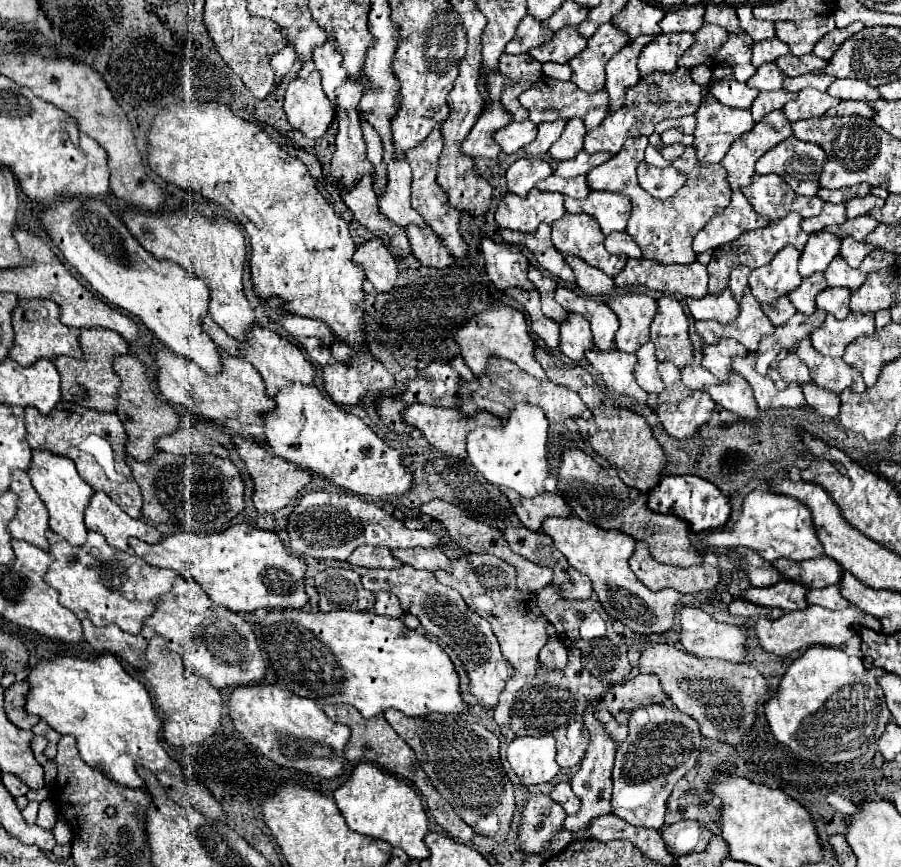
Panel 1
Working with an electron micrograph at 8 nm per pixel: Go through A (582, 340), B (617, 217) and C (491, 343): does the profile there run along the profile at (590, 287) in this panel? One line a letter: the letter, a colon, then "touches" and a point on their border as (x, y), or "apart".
A: apart
B: apart
C: apart

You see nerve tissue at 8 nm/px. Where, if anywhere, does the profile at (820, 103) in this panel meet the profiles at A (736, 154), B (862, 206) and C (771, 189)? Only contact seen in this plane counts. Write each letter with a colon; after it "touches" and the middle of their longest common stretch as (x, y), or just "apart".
A: touches (786, 116)
B: apart
C: apart

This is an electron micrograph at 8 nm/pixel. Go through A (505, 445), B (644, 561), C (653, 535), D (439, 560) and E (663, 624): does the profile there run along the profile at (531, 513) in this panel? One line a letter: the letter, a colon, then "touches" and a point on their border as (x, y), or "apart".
A: touches (521, 494)
B: apart
C: touches (565, 502)
D: apart
E: touches (552, 516)

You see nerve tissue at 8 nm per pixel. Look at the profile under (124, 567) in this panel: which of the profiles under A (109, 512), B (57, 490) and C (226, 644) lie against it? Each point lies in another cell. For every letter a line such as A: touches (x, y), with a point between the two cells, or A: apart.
A: touches (107, 541)
B: touches (67, 541)
C: touches (160, 596)

